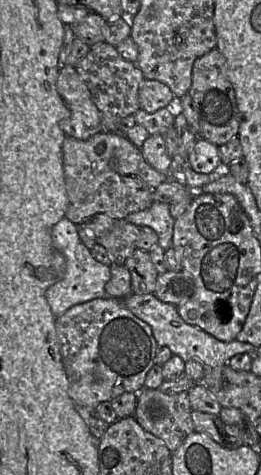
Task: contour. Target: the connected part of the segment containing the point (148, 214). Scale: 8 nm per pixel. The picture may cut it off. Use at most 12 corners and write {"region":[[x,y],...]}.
{"region":[[153,202],[125,219],[152,228],[158,245],[173,247],[175,219],[170,204]]}

